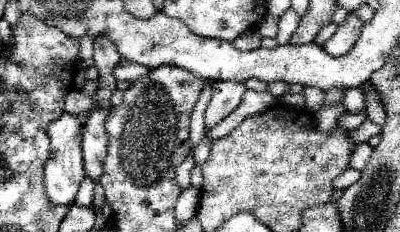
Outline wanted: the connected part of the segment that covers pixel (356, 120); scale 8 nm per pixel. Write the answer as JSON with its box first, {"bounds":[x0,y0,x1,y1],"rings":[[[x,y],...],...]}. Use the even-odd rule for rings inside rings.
{"bounds":[339,109,367,131],"rings":[[[363,109],[363,111],[359,111],[359,113],[351,113],[351,111],[345,111],[345,113],[341,113],[339,115],[339,125],[341,127],[345,127],[345,129],[349,129],[349,131],[353,131],[353,129],[357,129],[363,121],[367,119],[367,109]]]}

